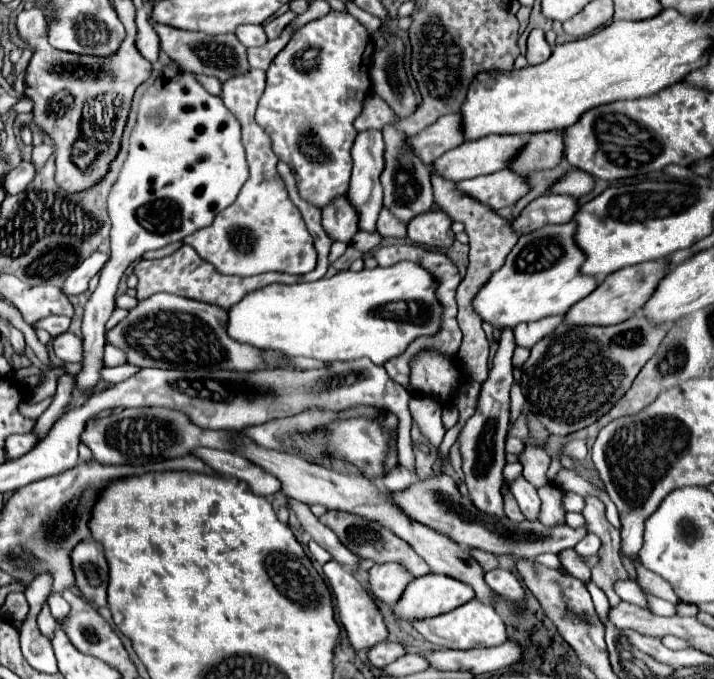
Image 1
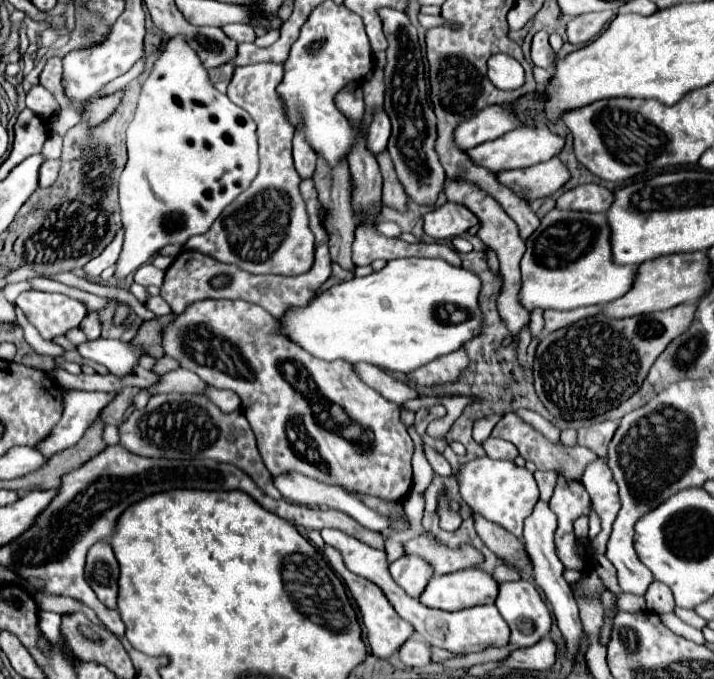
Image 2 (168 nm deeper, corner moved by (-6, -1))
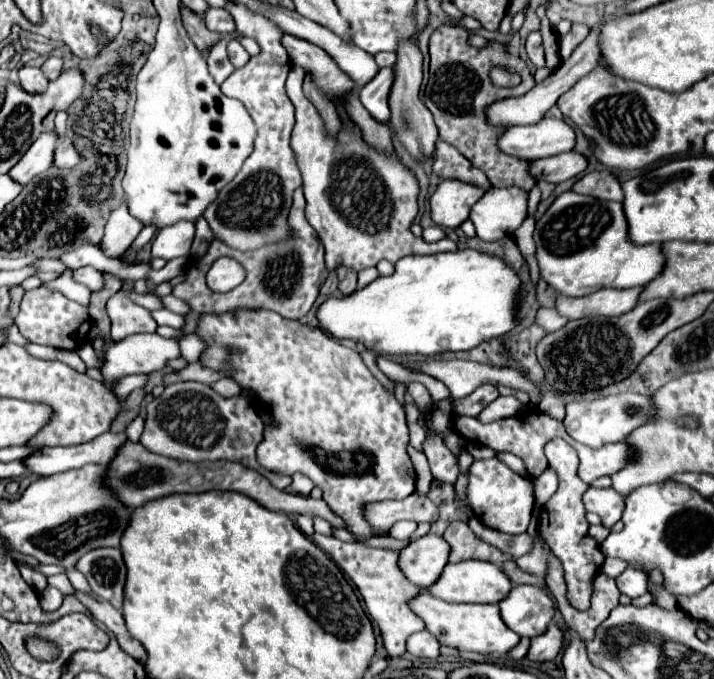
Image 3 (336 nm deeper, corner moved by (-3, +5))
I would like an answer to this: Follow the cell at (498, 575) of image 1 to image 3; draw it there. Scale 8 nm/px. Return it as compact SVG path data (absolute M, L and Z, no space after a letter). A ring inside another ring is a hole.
M514 585L498 603L504 623L520 637L542 635L554 617L554 603L536 585Z

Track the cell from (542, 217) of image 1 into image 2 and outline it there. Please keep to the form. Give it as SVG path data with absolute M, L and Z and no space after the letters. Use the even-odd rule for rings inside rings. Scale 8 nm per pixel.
M597 183L579 185L557 199L559 209L575 209L575 211L589 211L589 213L607 211L611 203L613 203L613 191Z

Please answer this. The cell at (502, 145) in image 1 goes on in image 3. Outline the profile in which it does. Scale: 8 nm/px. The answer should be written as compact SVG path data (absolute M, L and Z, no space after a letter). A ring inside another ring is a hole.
M544 117L536 125L508 127L498 137L498 147L504 153L528 161L572 151L574 143L576 143L576 133L566 121L548 117Z

